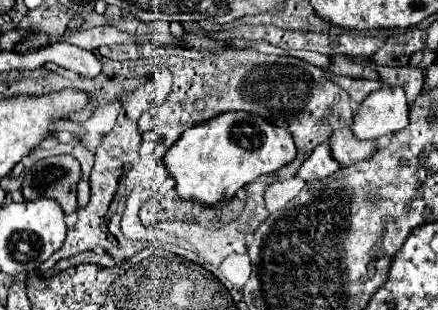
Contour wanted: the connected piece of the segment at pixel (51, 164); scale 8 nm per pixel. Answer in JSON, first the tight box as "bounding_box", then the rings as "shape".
{"bounding_box":[22,155,80,215],"shape":[[[70,155],[46,157],[38,161],[22,181],[26,201],[48,197],[54,199],[66,215],[78,209],[76,183],[80,181],[80,163]]]}

